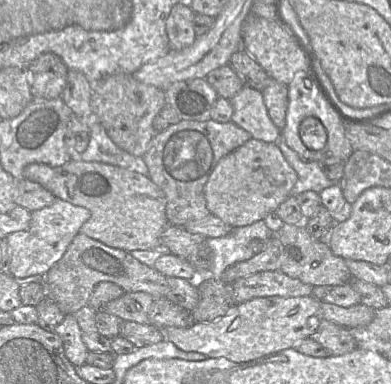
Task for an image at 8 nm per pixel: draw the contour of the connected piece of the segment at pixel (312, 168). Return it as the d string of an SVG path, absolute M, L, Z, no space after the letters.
M279 139L277 145L298 176L295 185L291 189L291 195L298 196L305 191L320 193L325 188L333 185L324 174L322 164L303 161L295 151L287 146L283 139Z

